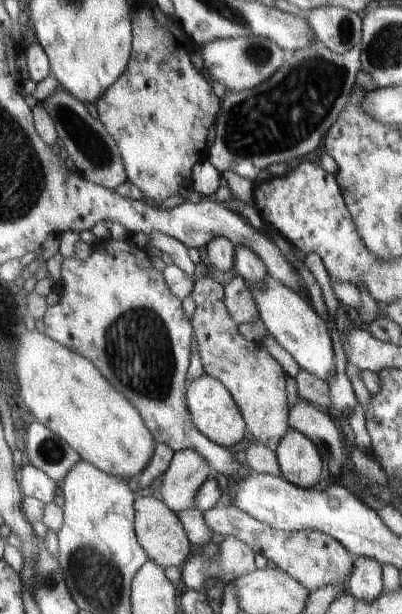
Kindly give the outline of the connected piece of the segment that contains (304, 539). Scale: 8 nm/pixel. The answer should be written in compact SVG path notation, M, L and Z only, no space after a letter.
M214 506L203 512L202 518L206 526L220 534L220 536L235 536L248 544L255 554L265 556L269 564L280 568L288 576L292 576L298 584L302 584L306 590L312 592L328 584L345 584L346 578L352 572L354 555L342 546L338 540L325 532L304 530L284 532L274 530L268 524L262 524L248 516L246 512L238 510L236 506Z

